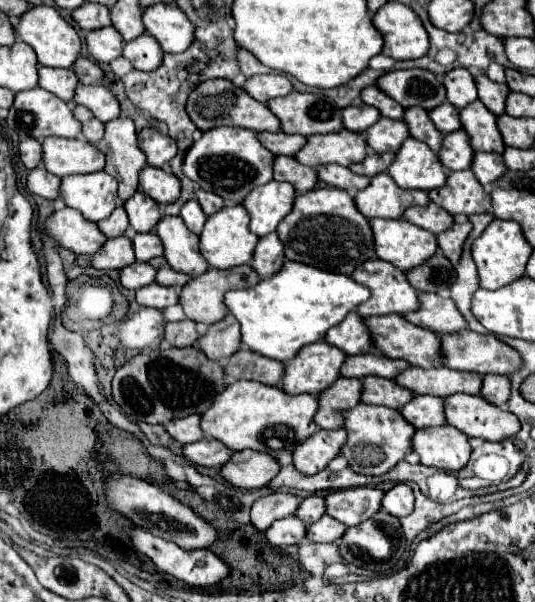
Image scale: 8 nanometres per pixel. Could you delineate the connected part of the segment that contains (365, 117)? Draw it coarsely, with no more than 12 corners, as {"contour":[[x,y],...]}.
{"contour":[[366,104],[342,108],[346,130],[364,132],[378,118]]}

